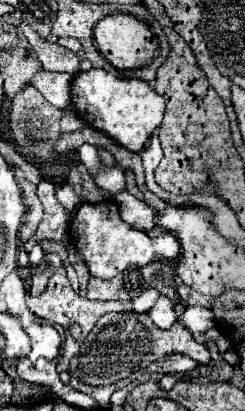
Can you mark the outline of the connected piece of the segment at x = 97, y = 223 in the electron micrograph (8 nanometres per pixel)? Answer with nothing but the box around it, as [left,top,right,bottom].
[70,200,154,280]

